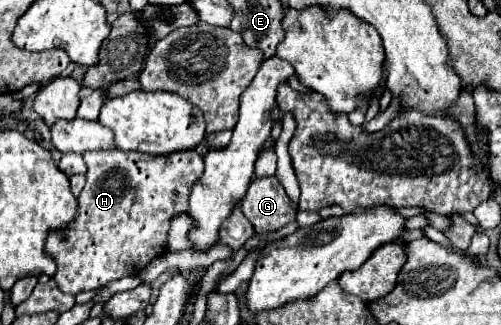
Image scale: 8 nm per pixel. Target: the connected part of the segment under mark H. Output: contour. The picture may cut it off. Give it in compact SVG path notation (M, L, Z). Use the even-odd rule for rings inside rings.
M88 150L84 152L84 162L88 172L86 186L78 196L80 214L64 234L54 232L46 242L46 252L52 254L58 264L54 280L62 292L72 296L82 290L98 290L100 286L124 276L138 276L144 266L148 266L156 256L164 254L170 220L174 216L188 214L188 194L192 190L192 182L204 174L204 160L196 150L168 156L148 156L142 152L122 150Z

